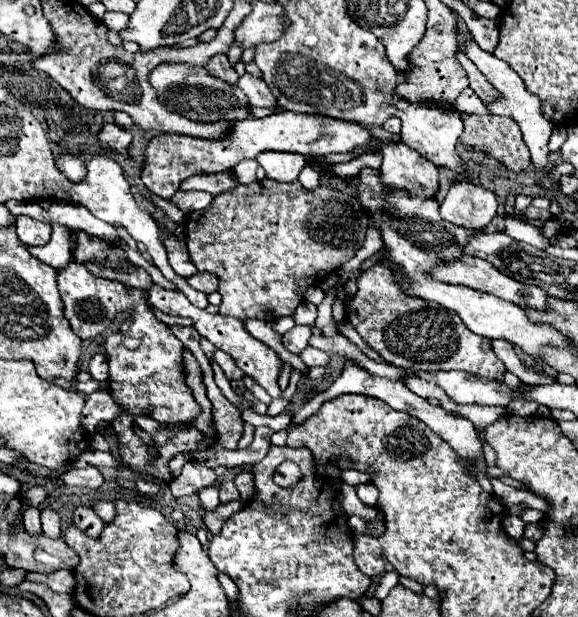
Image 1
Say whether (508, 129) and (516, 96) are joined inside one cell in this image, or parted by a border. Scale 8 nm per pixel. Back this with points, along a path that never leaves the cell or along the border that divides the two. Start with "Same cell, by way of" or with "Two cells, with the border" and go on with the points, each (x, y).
Two cells, with the border (492, 115), (510, 117), (518, 122), (522, 129), (524, 142), (531, 154), (531, 166)

